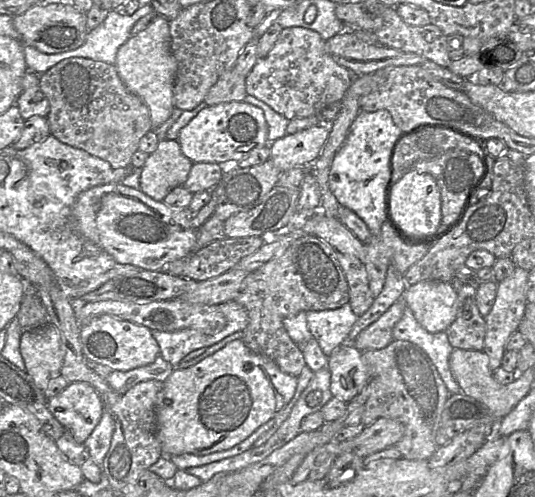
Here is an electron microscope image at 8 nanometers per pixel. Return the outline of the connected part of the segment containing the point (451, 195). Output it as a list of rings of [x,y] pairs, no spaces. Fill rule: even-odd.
[[[452,149],[439,157],[417,162],[413,168],[420,173],[428,173],[434,177],[441,194],[442,219],[440,227],[451,228],[460,219],[468,196],[482,178],[483,164],[479,155]]]

